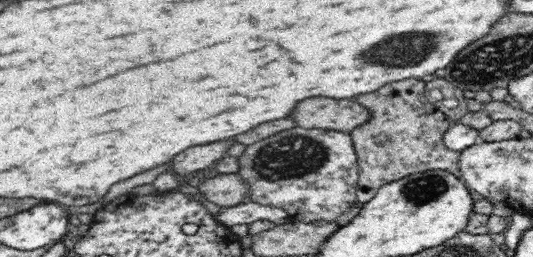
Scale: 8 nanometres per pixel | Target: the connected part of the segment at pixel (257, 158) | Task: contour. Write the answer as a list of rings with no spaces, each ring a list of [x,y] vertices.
[[[292,127],[248,144],[237,162],[235,174],[248,190],[247,199],[285,211],[289,221],[334,223],[357,202],[357,155],[347,132]]]

